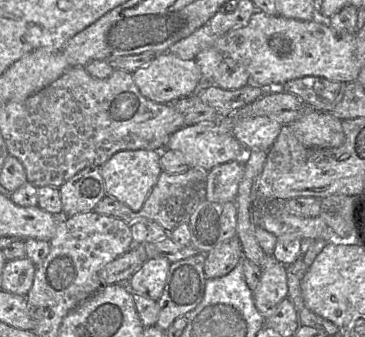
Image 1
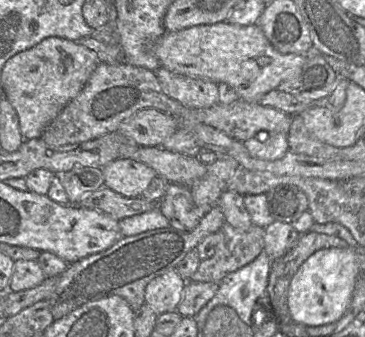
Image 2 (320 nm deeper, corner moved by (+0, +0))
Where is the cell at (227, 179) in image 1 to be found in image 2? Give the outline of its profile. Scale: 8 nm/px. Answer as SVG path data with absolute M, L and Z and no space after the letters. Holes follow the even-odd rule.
M216 205L192 230L181 231L168 226L122 237L110 248L69 264L59 276L54 292L47 299L54 321L87 302L113 295L124 298L135 312L145 303L147 284L155 277L176 268L189 251L195 249L208 235L218 232L224 222L223 212Z

